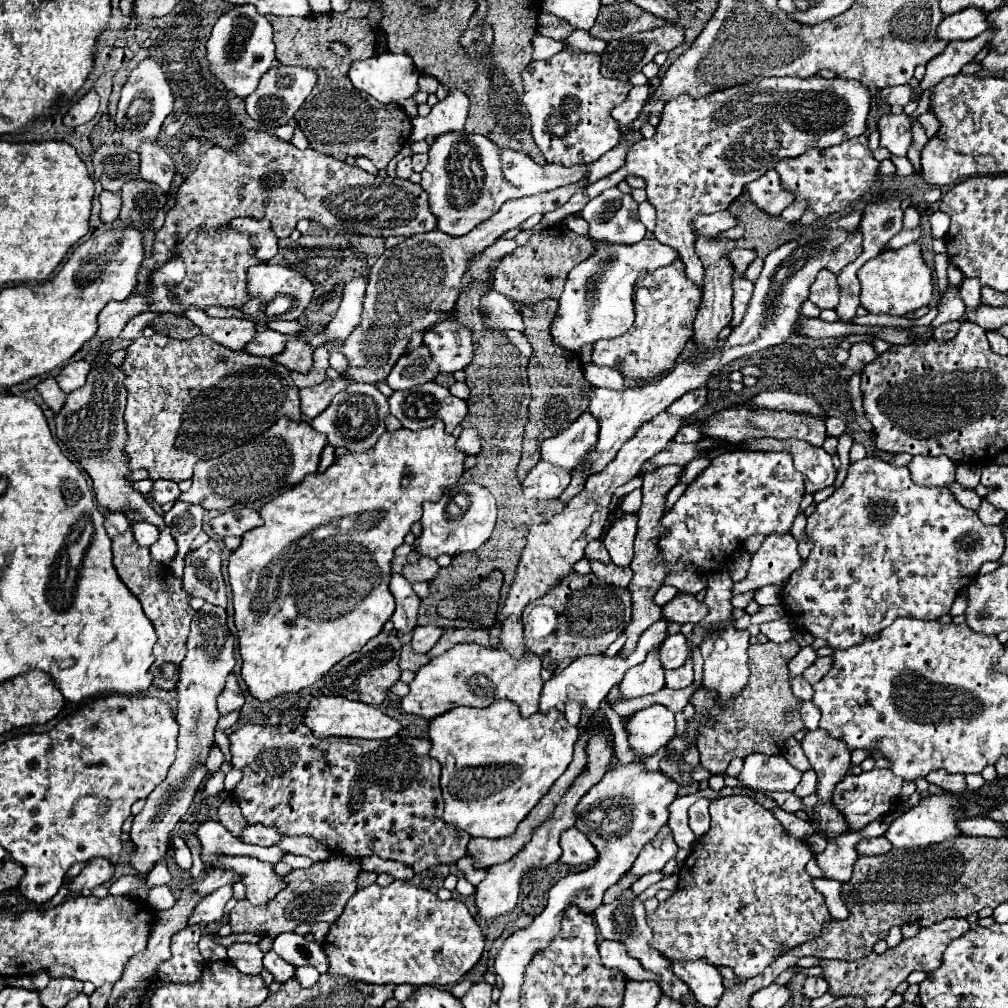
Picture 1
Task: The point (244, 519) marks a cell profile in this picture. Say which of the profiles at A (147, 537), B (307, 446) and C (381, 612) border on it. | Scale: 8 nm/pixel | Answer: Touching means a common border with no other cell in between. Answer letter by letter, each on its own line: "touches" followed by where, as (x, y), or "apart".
A: apart
B: touches (230, 507)
C: touches (257, 526)

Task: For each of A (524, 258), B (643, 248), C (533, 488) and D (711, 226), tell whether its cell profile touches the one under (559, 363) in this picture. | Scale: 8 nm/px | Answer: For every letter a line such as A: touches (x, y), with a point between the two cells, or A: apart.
A: touches (540, 302)
B: touches (558, 343)
C: touches (529, 470)
D: apart

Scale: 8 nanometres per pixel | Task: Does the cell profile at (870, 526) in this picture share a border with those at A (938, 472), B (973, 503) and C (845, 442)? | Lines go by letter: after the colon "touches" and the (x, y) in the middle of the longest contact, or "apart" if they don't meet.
A: touches (922, 485)
B: touches (959, 502)
C: touches (845, 477)

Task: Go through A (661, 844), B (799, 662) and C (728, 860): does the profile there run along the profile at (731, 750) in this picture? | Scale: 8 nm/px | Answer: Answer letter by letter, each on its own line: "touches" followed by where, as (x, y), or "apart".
A: apart
B: touches (790, 662)
C: apart

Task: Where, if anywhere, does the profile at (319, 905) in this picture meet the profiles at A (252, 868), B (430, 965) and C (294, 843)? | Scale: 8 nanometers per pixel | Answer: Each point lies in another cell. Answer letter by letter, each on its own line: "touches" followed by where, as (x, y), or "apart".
A: touches (272, 899)
B: touches (344, 907)
C: touches (323, 860)

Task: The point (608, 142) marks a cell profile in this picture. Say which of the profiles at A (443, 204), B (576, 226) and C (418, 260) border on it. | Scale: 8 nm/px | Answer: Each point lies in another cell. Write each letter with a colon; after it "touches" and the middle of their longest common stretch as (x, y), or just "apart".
A: touches (565, 165)
B: apart
C: touches (604, 153)

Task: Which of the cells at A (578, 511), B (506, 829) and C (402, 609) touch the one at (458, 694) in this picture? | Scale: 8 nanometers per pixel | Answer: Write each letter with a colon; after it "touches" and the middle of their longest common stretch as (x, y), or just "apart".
A: touches (511, 654)
B: touches (487, 706)
C: apart

